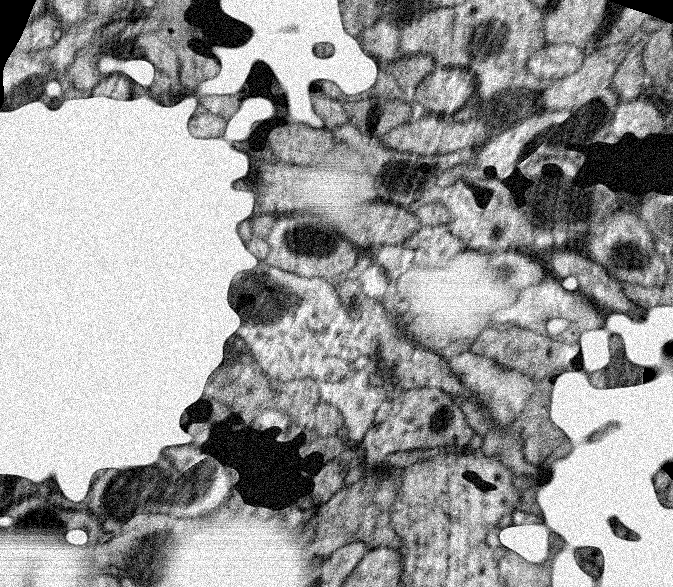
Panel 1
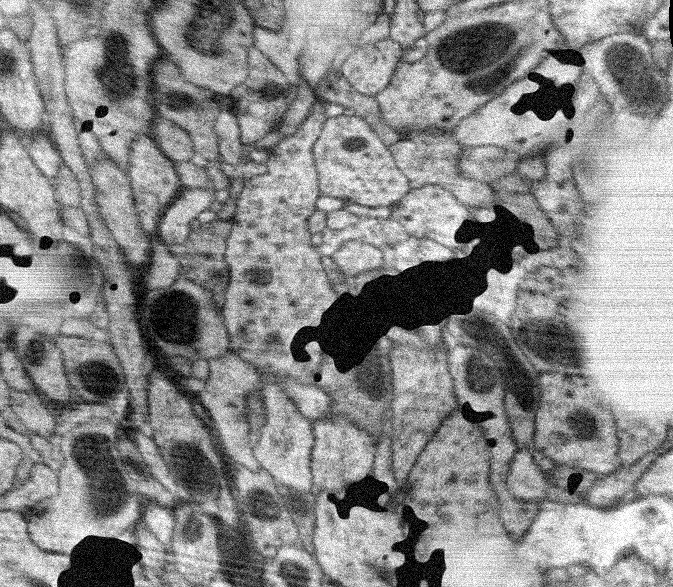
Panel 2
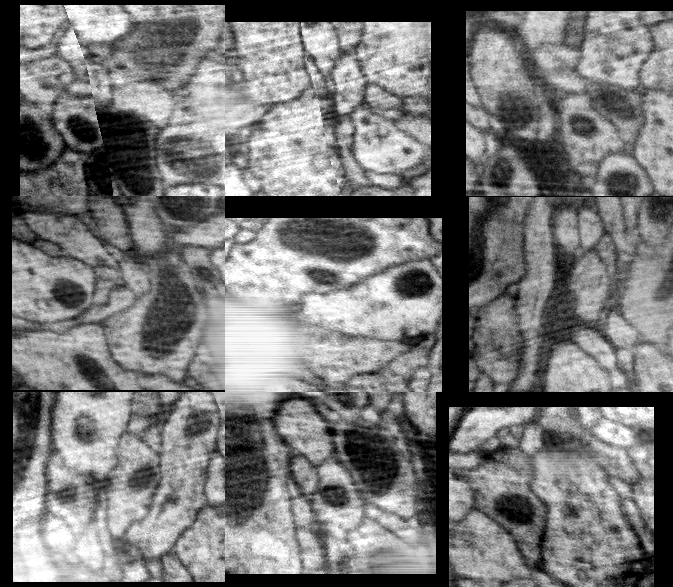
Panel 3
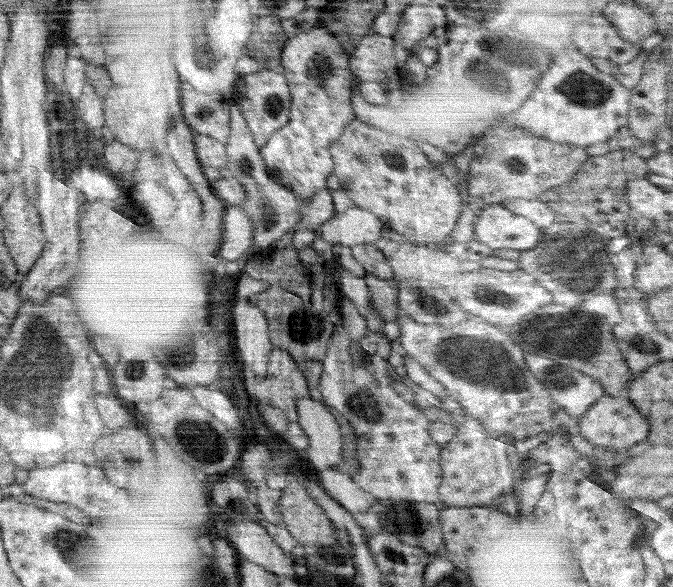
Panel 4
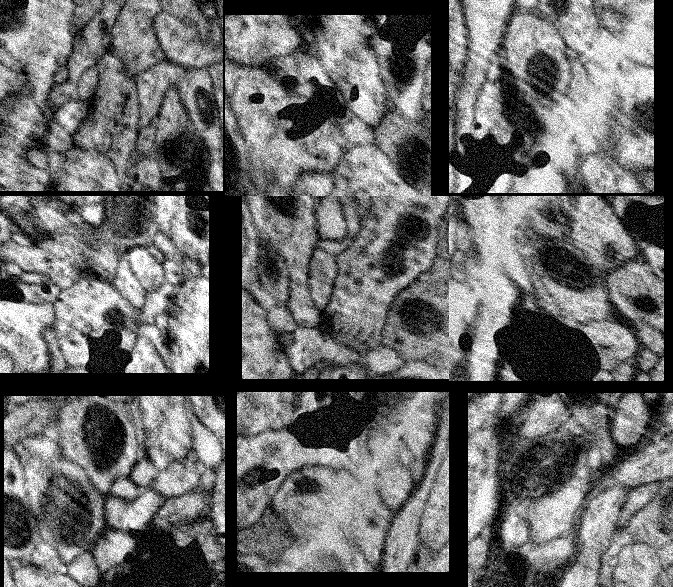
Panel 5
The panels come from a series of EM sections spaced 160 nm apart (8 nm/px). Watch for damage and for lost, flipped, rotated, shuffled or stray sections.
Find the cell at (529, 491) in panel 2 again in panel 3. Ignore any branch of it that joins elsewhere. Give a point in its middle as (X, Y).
(351, 85)

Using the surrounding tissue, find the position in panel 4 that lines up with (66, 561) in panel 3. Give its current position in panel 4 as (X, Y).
(234, 181)

